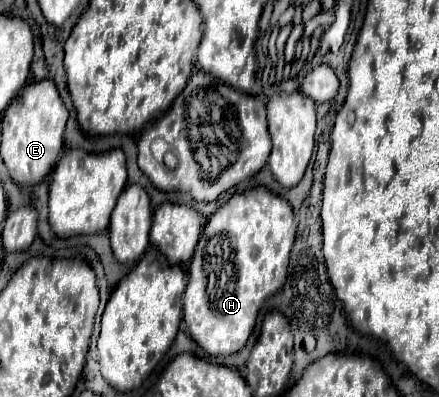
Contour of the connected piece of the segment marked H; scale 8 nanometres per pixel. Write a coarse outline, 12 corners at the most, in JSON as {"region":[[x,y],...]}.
{"region":[[232,195],[196,245],[186,333],[238,353],[286,283],[296,219]]}

